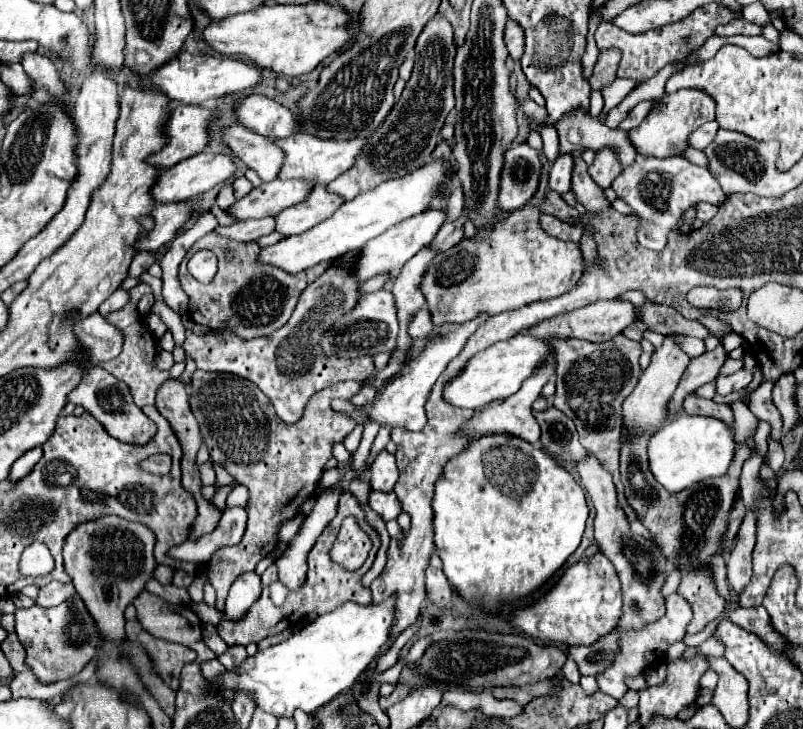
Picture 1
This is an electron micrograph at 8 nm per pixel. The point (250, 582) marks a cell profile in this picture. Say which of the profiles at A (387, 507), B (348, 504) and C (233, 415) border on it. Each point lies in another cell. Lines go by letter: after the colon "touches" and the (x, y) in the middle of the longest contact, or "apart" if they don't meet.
A: apart
B: touches (250, 607)
C: touches (231, 584)

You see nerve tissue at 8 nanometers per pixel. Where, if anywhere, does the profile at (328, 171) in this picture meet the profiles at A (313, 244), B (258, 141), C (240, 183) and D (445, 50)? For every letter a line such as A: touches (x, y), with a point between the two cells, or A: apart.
A: apart
B: touches (282, 152)
C: apart
D: touches (351, 166)

